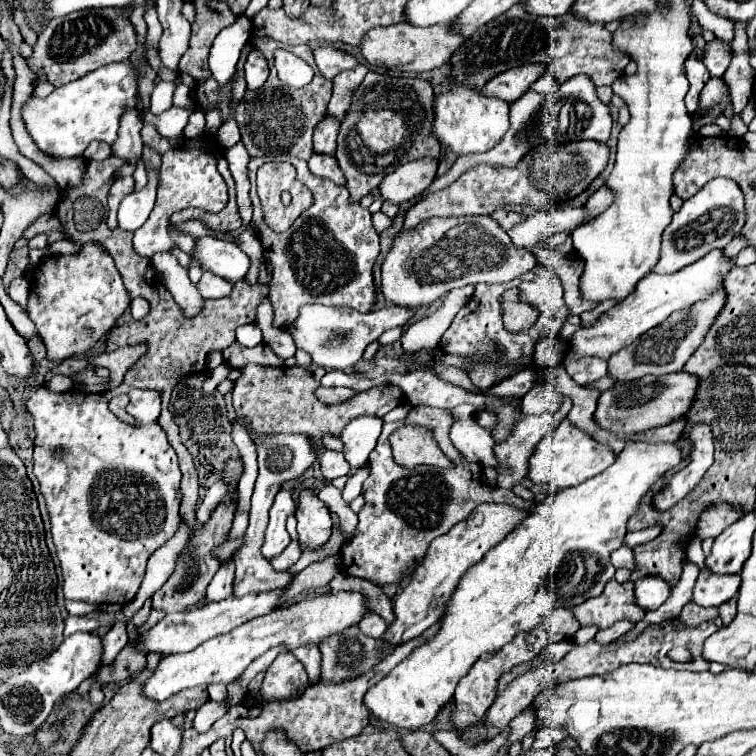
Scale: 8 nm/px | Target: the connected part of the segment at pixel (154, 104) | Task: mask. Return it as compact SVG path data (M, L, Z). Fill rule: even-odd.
M161 82L155 86L155 90L151 94L151 114L159 116L171 108L173 90L175 90L175 84L171 84L171 82Z

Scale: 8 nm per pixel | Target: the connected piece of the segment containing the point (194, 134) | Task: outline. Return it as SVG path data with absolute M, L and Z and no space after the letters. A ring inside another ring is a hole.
M199 108L199 110L195 110L195 114L191 114L189 124L183 134L185 134L185 138L199 138L203 134L203 128L205 128L205 110Z

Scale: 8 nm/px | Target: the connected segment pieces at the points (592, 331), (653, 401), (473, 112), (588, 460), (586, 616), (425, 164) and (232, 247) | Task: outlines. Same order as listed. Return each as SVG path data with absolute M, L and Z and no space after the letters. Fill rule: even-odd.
M711 250L707 256L699 258L697 262L693 262L687 268L681 268L673 274L657 274L657 272L647 274L645 278L641 278L633 296L629 296L629 300L607 310L599 318L599 322L595 322L593 326L577 330L573 334L571 350L579 356L589 354L589 356L599 356L599 358L607 360L613 352L629 346L637 336L641 336L647 330L665 322L673 312L687 310L693 304L703 302L709 296L713 296L723 286L727 274L733 268L735 268L733 260L729 256L725 256L723 250Z
M685 370L663 374L663 376L649 374L629 384L615 384L613 388L601 392L595 410L595 422L601 428L611 430L619 436L621 434L629 436L629 434L639 434L645 430L659 428L663 424L683 418L689 412L697 396L697 388L699 388L699 378Z
M451 84L447 92L439 94L433 102L433 124L431 134L455 156L473 152L485 152L493 148L509 128L509 104L495 96L485 96L479 88L465 84Z
M563 420L553 434L541 440L535 454L529 460L529 478L535 484L549 484L555 488L571 488L587 478L593 478L601 474L605 468L609 468L615 462L615 450L609 444L597 442L593 436L583 433Z
M615 578L605 584L601 596L573 606L571 612L581 626L597 626L599 630L605 630L619 620L637 624L645 618L645 610L637 606L633 598L633 582L619 584Z
M415 160L387 174L377 188L385 202L401 204L421 194L433 182L435 172L437 160Z
M213 236L195 240L191 262L201 266L205 272L221 276L229 282L241 280L249 268L247 254L241 252L235 242L225 242Z

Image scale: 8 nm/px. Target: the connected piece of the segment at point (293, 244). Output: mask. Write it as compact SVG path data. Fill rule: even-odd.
M261 156L261 158L249 158L249 182L251 182L251 204L253 204L253 224L259 232L259 240L263 246L263 256L265 260L271 264L273 268L273 278L271 278L271 290L269 290L269 302L273 306L273 326L275 328L283 328L289 326L295 318L297 318L297 310L303 304L325 304L325 306L349 306L355 308L359 312L367 312L371 310L371 304L375 302L375 286L373 286L373 278L371 278L371 268L373 262L379 254L379 236L371 226L371 214L367 208L361 208L359 204L351 204L349 202L349 190L345 186L337 186L327 178L319 178L315 174L311 174L311 170L307 168L307 160L295 158L295 156L281 156L281 160L287 160L295 166L297 170L297 180L301 184L305 184L311 194L313 194L313 204L293 222L293 226L283 232L283 234L275 234L273 230L269 230L263 224L263 216L261 216L261 204L255 192L255 172L263 162L269 162L269 156Z

